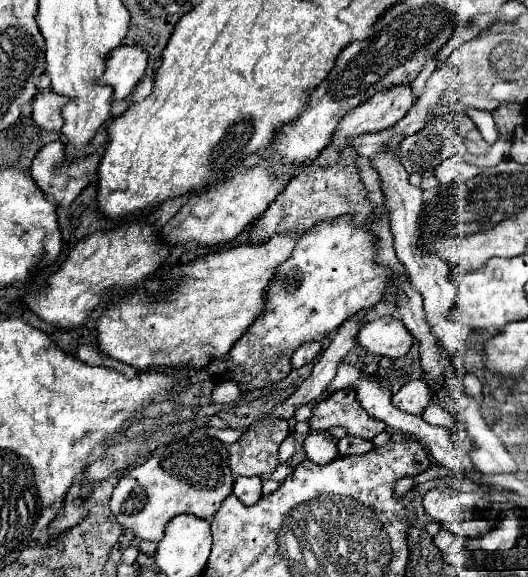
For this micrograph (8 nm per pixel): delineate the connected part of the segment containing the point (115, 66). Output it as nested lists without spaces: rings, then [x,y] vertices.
[[[118,46],[108,54],[106,72],[98,84],[114,90],[114,100],[124,100],[132,94],[138,80],[144,76],[148,54],[136,46]]]

